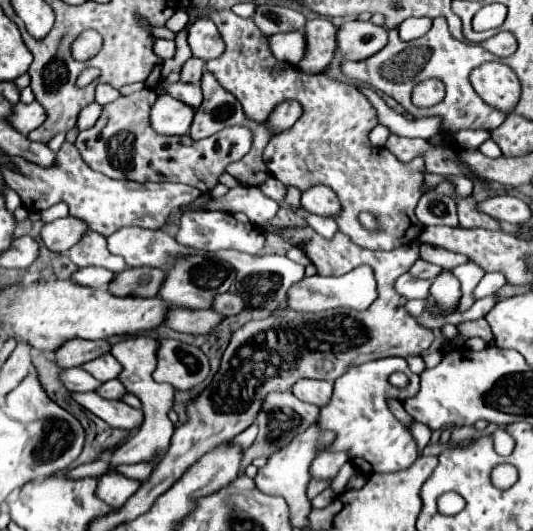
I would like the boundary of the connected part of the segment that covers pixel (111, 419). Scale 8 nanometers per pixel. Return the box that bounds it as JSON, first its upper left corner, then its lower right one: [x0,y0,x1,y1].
[73,393,143,431]

